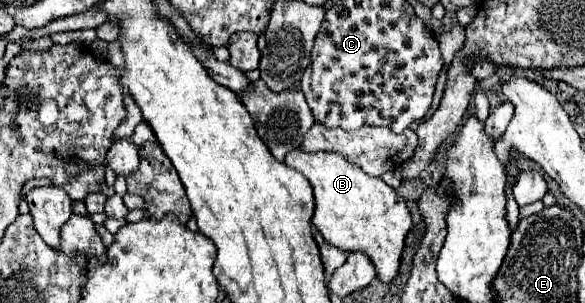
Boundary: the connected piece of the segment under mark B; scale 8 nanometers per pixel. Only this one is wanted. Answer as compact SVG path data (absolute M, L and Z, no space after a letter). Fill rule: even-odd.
M295 148L285 156L285 164L299 170L311 182L315 196L313 226L323 238L347 252L367 254L375 264L377 276L383 282L391 282L399 272L403 240L411 230L411 214L405 206L405 198L399 198L381 178L365 174L341 154L311 154Z

